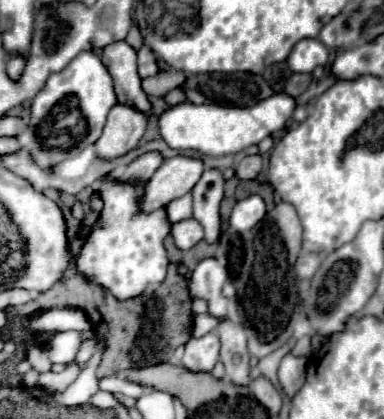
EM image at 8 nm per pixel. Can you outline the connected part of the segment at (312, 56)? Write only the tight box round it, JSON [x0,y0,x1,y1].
[286,39,328,73]

